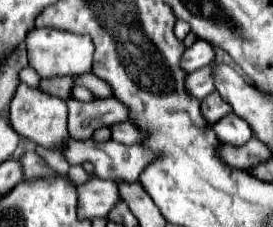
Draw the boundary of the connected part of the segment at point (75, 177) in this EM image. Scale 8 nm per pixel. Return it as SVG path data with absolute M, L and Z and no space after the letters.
M81 165L71 166L68 172L68 177L77 185L84 183L84 181L86 181L88 177L94 176L94 173L86 173L86 171L81 167Z

